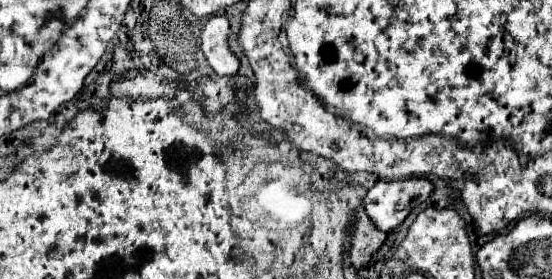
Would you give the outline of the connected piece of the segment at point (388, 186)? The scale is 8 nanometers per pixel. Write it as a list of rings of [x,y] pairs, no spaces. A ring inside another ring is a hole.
[[[425,177],[401,179],[401,181],[377,181],[363,205],[367,215],[381,231],[391,231],[405,221],[413,207],[423,203],[433,191],[433,183]]]

